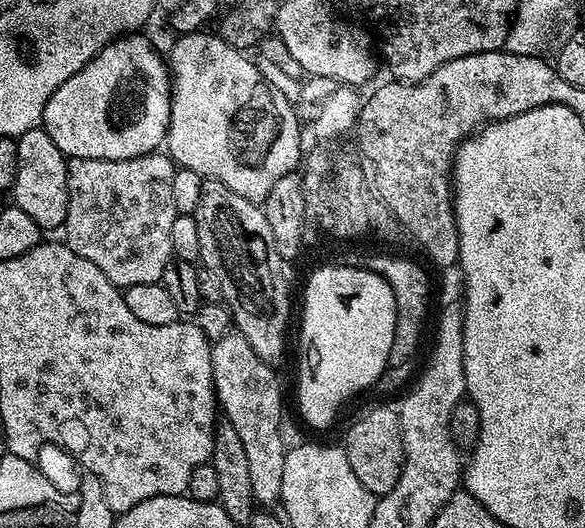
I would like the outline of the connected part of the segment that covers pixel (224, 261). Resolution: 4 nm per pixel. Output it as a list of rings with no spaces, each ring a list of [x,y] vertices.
[[[205,178],[202,198],[198,198],[194,215],[198,222],[199,263],[217,276],[235,331],[250,342],[262,362],[279,365],[284,356],[292,300],[288,297],[288,280],[284,277],[286,261],[274,246],[274,234],[270,234],[270,222],[266,222],[263,207],[255,200],[242,198],[242,194],[234,194],[230,186]]]

